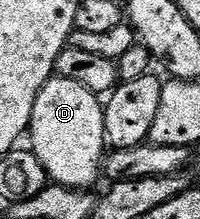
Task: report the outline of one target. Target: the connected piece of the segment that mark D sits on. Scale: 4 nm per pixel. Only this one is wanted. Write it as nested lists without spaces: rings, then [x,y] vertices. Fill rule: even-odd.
[[[53,77],[40,90],[34,105],[30,128],[31,146],[46,165],[48,178],[61,187],[95,188],[100,166],[105,166],[108,130],[104,120],[105,104],[101,96],[73,79]]]

